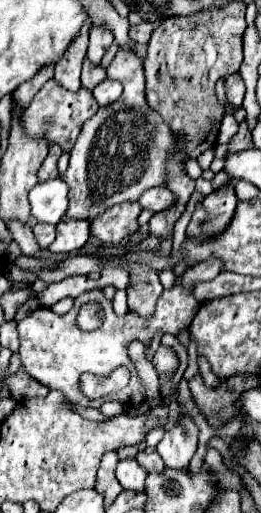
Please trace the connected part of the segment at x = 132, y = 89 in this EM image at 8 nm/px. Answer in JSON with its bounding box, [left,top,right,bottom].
[61,49,181,219]

